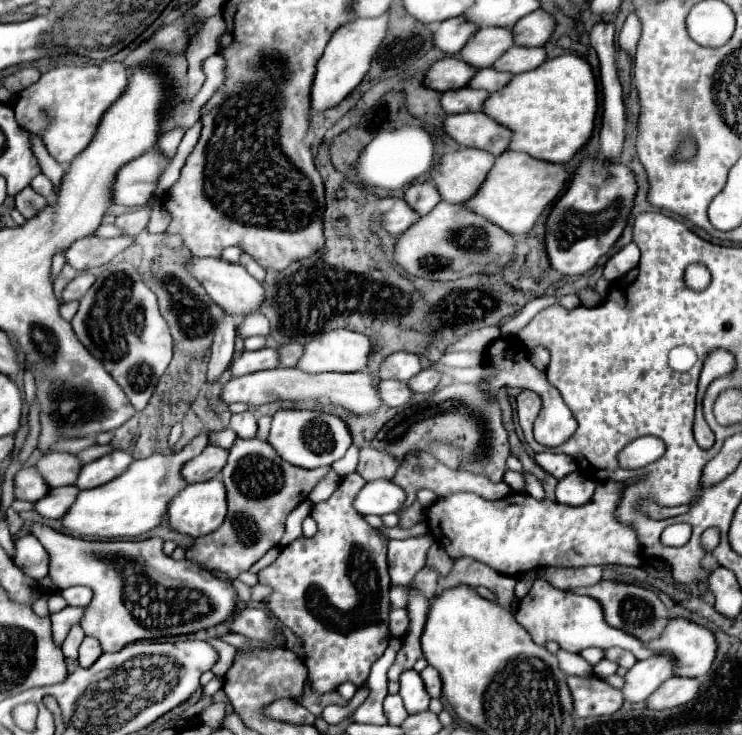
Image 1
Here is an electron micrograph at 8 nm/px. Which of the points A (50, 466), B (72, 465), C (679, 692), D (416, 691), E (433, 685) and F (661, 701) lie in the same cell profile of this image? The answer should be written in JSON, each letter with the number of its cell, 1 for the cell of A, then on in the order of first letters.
{"A":1,"B":1,"C":2,"D":3,"E":4,"F":2}

